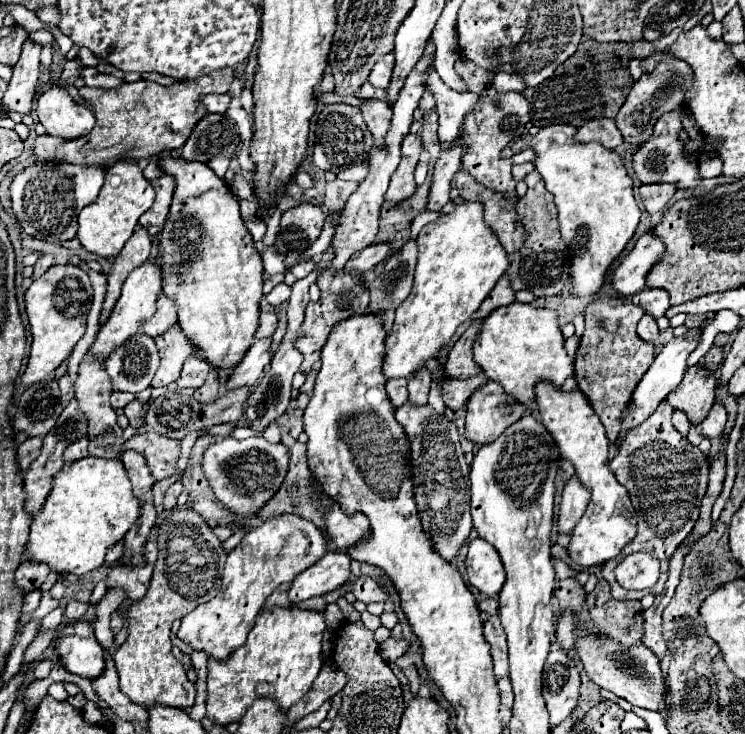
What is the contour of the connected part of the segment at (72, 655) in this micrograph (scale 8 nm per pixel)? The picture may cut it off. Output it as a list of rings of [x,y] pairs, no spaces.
[[[71,622],[57,638],[57,652],[65,668],[77,676],[95,680],[105,670],[105,652],[87,622]]]

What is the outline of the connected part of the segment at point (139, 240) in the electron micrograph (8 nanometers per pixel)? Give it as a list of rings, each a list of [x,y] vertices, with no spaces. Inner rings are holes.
[[[137,226],[137,230],[127,240],[121,254],[113,260],[113,266],[109,270],[109,276],[107,276],[109,286],[107,286],[107,296],[105,296],[105,304],[103,304],[103,312],[101,312],[101,322],[107,318],[113,304],[121,296],[121,286],[123,286],[125,278],[135,268],[139,268],[143,262],[147,262],[149,252],[151,252],[151,236],[143,226]]]

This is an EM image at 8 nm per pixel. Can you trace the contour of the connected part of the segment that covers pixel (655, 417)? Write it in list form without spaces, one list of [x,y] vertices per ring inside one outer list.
[[[663,400],[643,424],[631,428],[623,442],[619,444],[619,452],[611,460],[611,470],[617,476],[619,484],[623,484],[633,500],[637,512],[637,536],[633,538],[627,548],[623,548],[623,556],[633,552],[647,552],[661,562],[661,576],[657,584],[649,590],[633,592],[623,590],[617,584],[613,570],[621,560],[609,560],[603,564],[603,578],[611,584],[611,594],[615,600],[641,600],[645,594],[659,594],[667,580],[667,568],[673,552],[679,544],[691,534],[695,520],[699,518],[699,504],[707,492],[707,476],[709,476],[709,462],[705,454],[695,448],[675,426],[671,424],[671,404]]]

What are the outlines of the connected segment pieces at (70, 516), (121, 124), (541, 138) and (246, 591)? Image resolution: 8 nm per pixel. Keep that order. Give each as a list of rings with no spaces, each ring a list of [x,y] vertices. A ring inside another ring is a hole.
[[[87,456],[65,464],[51,480],[51,492],[41,512],[31,522],[29,542],[23,550],[27,560],[47,564],[59,574],[85,574],[105,560],[105,550],[121,540],[139,518],[139,500],[131,492],[131,482],[123,462]]]
[[[223,68],[197,80],[181,80],[171,86],[161,86],[151,80],[139,80],[133,84],[125,82],[123,86],[113,90],[83,86],[79,90],[79,96],[91,106],[93,116],[97,120],[95,128],[87,136],[79,136],[79,140],[63,140],[51,134],[35,136],[31,158],[35,162],[67,162],[109,168],[119,160],[151,158],[165,148],[181,148],[189,138],[193,126],[207,114],[205,106],[201,104],[201,96],[211,92],[225,94],[233,78],[233,70]]]
[[[567,124],[545,126],[535,136],[527,135],[524,139],[515,141],[511,149],[516,154],[521,151],[523,144],[529,143],[531,148],[537,152],[537,158],[533,160],[533,164],[537,166],[537,172],[543,176],[547,190],[555,196],[555,206],[559,210],[561,236],[571,252],[571,276],[567,280],[571,286],[571,296],[591,300],[603,288],[605,274],[607,274],[609,266],[613,264],[613,260],[623,252],[623,248],[631,240],[631,236],[639,224],[641,210],[633,198],[633,182],[625,172],[623,158],[617,152],[607,150],[597,142],[575,144],[573,134],[575,134],[575,128],[567,126]]]
[[[295,514],[273,516],[257,528],[249,528],[239,546],[235,546],[227,556],[223,588],[215,598],[197,606],[181,620],[177,636],[195,650],[205,650],[209,656],[221,660],[227,658],[247,640],[255,616],[259,614],[267,596],[283,582],[291,582],[299,572],[303,572],[303,568],[315,564],[325,552],[327,540],[323,530]]]

